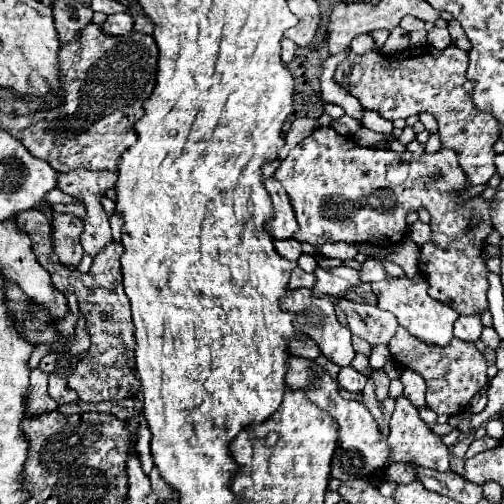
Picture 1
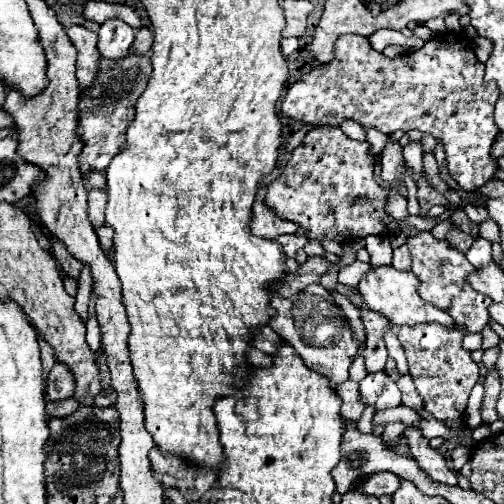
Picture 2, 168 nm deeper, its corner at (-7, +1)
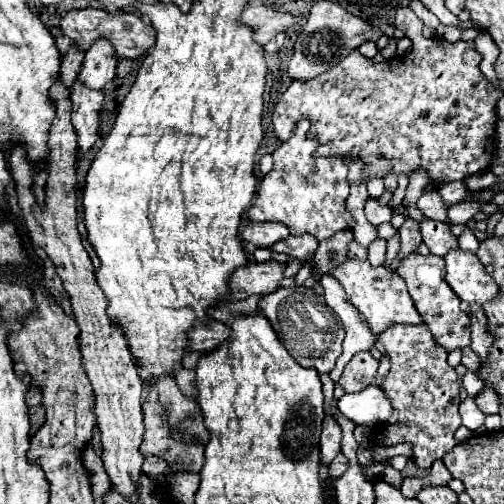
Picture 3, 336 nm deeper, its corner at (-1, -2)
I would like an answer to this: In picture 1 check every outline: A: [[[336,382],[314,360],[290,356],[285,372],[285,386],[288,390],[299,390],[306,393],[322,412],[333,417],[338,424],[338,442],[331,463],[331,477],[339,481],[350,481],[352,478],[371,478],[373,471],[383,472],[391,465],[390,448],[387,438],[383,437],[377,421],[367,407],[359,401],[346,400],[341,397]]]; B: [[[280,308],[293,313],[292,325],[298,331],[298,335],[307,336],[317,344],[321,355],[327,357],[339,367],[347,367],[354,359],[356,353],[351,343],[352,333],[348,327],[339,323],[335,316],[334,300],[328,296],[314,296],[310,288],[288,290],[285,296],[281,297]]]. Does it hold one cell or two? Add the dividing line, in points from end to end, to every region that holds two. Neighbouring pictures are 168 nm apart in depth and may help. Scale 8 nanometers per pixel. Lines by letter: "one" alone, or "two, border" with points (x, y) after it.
A: one
B: one

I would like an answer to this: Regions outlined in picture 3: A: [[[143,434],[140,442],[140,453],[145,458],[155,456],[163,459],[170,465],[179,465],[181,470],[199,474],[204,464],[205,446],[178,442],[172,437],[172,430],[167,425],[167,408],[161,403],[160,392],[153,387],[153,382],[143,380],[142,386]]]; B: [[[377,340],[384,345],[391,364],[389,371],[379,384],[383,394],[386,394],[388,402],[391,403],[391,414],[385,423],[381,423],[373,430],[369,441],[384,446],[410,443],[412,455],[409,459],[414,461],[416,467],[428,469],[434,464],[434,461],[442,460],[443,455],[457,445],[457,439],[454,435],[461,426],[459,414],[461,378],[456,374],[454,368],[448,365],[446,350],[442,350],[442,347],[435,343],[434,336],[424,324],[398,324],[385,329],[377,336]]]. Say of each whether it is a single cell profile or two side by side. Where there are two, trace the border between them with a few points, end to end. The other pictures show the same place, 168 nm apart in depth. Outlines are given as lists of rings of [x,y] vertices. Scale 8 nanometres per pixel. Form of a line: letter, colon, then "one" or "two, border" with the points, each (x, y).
A: one
B: one

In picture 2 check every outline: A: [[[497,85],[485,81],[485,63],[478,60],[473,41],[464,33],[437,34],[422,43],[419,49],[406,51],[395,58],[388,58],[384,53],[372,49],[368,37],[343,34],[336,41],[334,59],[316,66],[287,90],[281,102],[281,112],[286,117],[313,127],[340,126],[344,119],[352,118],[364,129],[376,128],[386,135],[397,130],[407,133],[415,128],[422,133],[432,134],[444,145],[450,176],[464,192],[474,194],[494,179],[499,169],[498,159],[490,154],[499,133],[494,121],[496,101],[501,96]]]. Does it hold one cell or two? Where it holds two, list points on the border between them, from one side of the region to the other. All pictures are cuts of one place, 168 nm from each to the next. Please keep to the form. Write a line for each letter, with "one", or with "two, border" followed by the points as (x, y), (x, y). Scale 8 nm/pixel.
A: one

